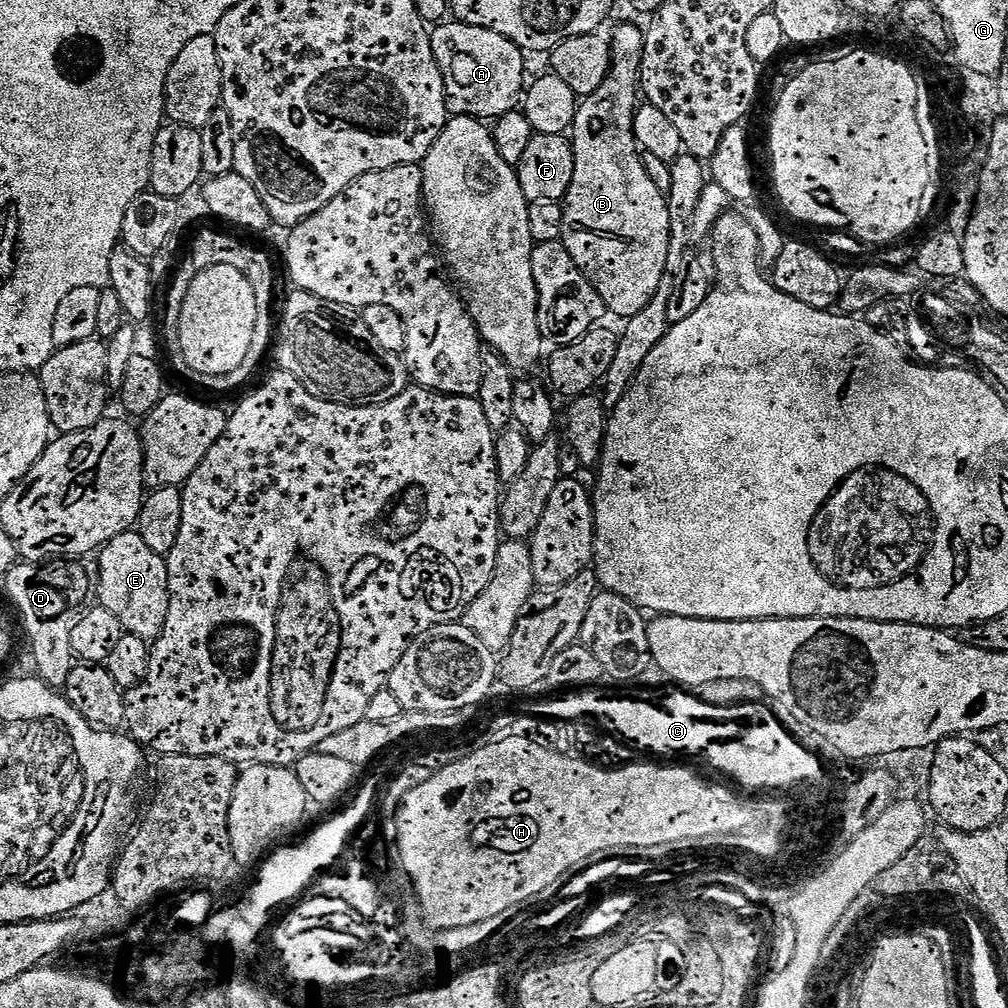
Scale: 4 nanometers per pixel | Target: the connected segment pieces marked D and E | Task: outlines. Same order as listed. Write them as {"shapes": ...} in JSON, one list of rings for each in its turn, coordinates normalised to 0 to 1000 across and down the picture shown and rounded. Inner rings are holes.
{"shapes":[[[[66,555],[55,558],[20,558],[8,567],[3,568],[4,583],[24,618],[24,627],[28,630],[28,639],[32,642],[32,651],[36,654],[39,674],[49,681],[63,681],[71,664],[73,652],[67,642],[68,616],[63,616],[67,599],[79,595],[79,587],[71,583],[75,579],[75,567]]],[[[132,526],[117,530],[108,540],[98,545],[99,552],[99,580],[96,581],[95,587],[99,590],[97,595],[98,602],[109,605],[113,613],[117,613],[120,624],[126,630],[136,631],[148,637],[158,631],[159,626],[163,623],[165,609],[167,608],[167,557],[162,552],[153,550],[145,538],[141,538],[138,527]]]]}

